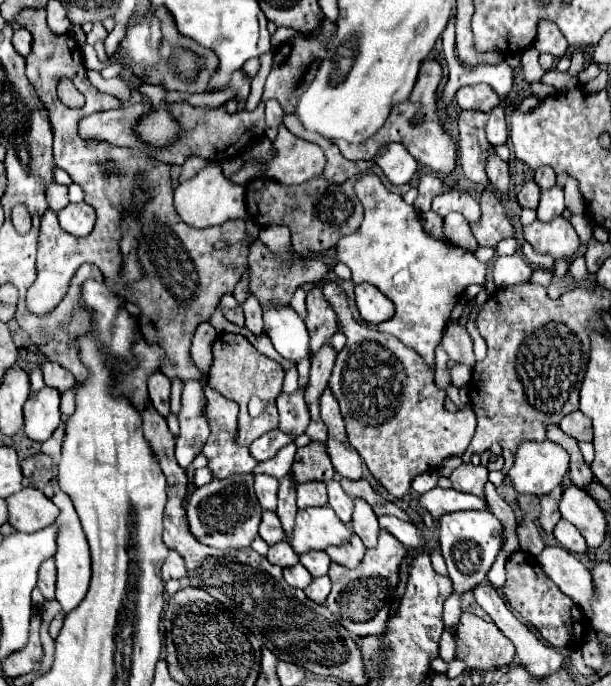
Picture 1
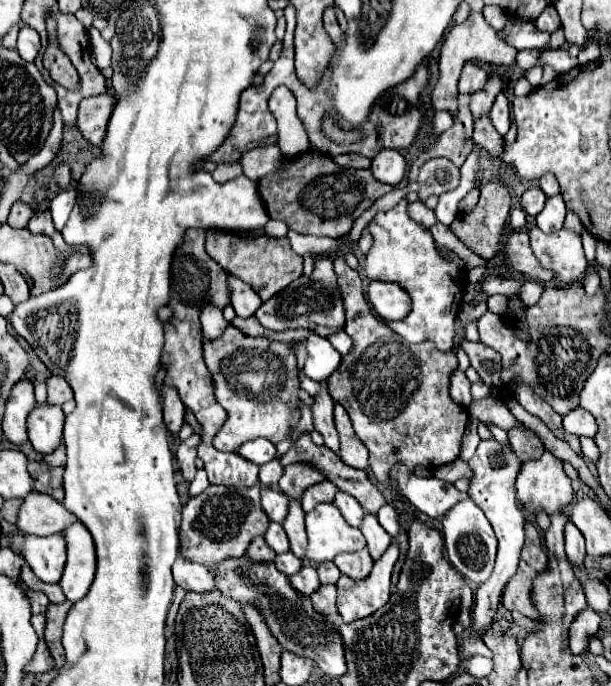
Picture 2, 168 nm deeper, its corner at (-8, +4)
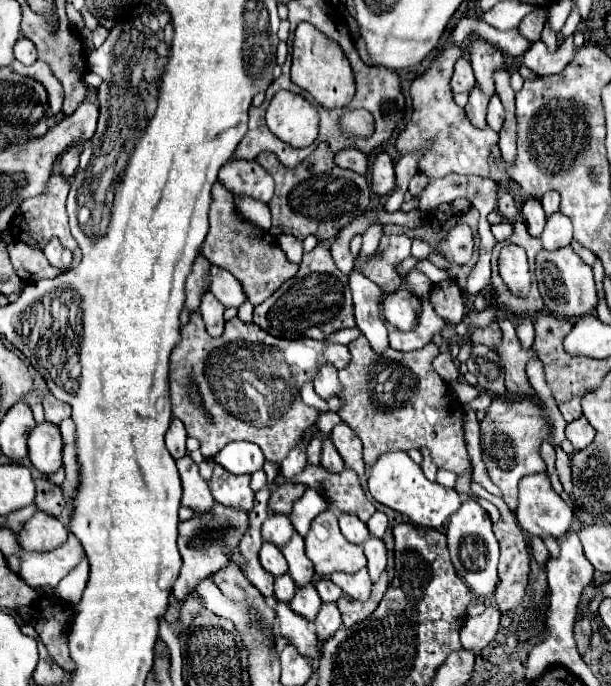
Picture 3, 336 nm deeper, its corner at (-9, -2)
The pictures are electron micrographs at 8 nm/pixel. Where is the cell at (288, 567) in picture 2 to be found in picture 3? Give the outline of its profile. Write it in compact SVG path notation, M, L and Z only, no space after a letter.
M289 574L279 576L279 578L275 580L275 600L289 604L291 598L293 598L293 594L295 594L295 584L293 584L293 580L289 578Z

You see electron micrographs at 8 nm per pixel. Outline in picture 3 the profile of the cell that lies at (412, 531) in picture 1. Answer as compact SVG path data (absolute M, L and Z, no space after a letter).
M375 512L375 514L367 520L367 528L369 528L369 532L371 532L373 536L377 536L377 538L381 538L381 536L385 534L387 524L389 524L389 520L387 520L387 516L385 516L383 512Z

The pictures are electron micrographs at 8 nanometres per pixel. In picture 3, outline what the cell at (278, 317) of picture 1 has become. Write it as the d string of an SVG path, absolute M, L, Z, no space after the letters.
M325 364L325 366L319 368L313 384L315 384L317 396L323 398L323 400L335 398L341 392L341 382L337 378L337 370L331 364Z

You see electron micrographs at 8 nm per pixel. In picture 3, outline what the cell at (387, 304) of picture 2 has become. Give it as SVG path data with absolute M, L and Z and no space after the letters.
M401 288L383 302L383 316L399 330L411 330L421 314L421 300L409 290Z

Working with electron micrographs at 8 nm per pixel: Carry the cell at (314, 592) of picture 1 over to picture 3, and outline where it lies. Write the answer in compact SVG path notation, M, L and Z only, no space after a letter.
M323 604L315 618L315 634L319 642L325 642L339 628L341 628L341 614L337 610L337 604Z

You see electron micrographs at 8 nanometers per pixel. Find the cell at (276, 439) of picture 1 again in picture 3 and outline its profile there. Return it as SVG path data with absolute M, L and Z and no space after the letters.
M231 442L221 452L217 452L213 460L231 474L253 474L265 464L259 446L251 442Z

